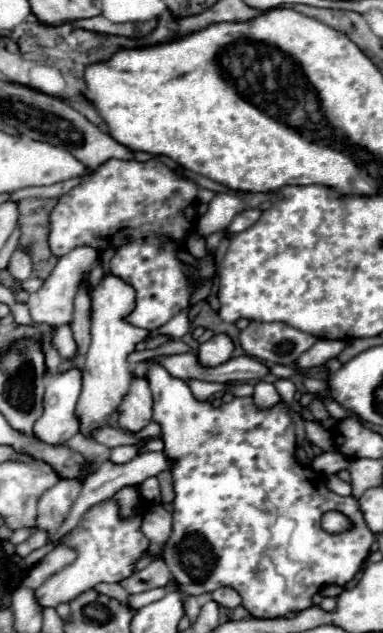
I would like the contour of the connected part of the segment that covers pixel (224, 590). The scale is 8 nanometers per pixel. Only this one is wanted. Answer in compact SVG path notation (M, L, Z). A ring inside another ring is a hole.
M221 586L221 588L217 588L211 596L215 598L215 602L219 602L221 606L227 606L227 608L237 608L237 606L241 604L241 596L239 596L239 592L237 592L235 588L229 588L229 586Z

